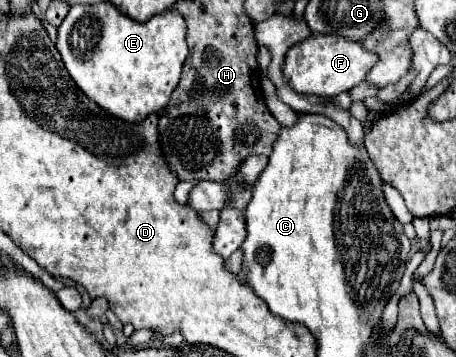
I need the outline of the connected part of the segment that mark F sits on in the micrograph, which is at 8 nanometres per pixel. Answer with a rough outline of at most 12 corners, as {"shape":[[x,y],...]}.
{"shape":[[314,35],[288,49],[296,93],[334,97],[364,81],[376,55]]}

